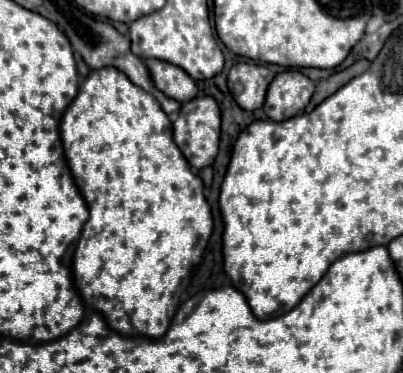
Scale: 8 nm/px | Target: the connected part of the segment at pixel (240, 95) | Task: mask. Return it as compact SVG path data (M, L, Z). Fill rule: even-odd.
M235 63L227 75L227 83L239 107L253 111L263 105L267 87L273 77L275 73L269 71L265 65Z

